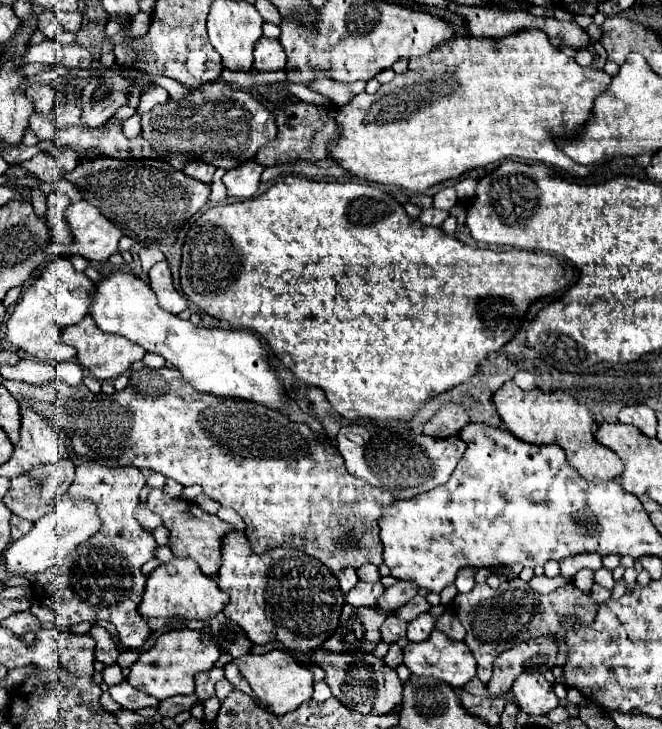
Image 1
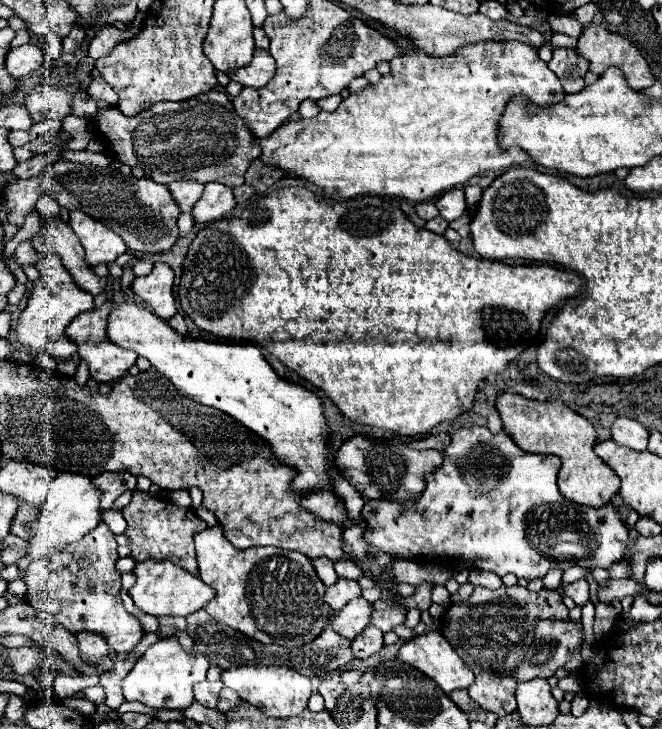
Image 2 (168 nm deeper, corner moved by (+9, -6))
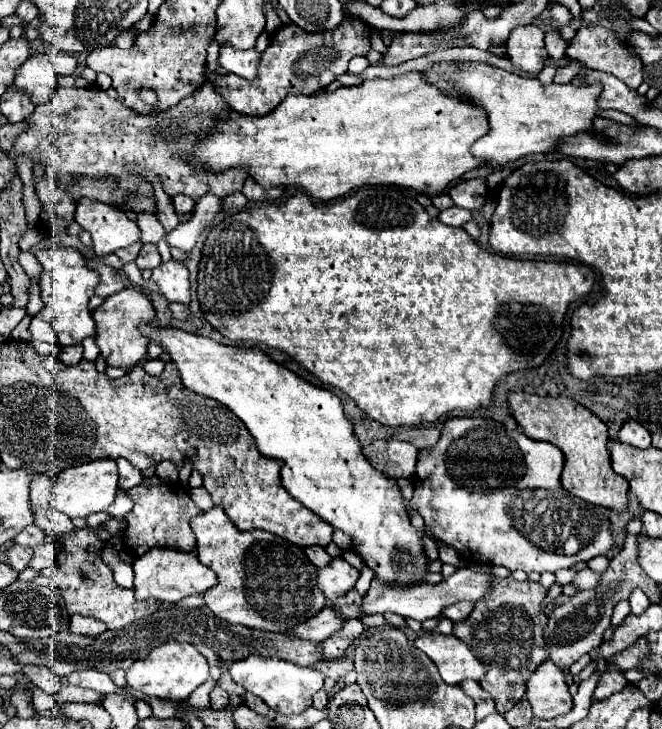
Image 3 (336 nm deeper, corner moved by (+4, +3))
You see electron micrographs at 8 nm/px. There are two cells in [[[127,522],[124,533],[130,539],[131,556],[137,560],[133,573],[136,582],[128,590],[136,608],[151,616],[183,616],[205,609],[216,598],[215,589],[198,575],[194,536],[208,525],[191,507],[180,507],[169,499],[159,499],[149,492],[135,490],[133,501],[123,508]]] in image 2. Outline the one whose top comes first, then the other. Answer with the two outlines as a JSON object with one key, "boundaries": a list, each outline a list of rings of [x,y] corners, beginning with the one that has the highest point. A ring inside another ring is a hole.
{"boundaries":[[[[135,490],[133,501],[123,508],[127,522],[124,533],[130,539],[131,556],[138,562],[147,560],[168,560],[191,574],[198,574],[198,562],[194,536],[205,530],[208,525],[191,507],[180,507],[169,499],[159,499],[149,492]]],[[[168,560],[138,562],[132,571],[136,575],[136,582],[128,593],[136,608],[147,615],[188,617],[193,612],[205,609],[216,598],[215,589],[207,586],[198,574],[191,574]]]]}

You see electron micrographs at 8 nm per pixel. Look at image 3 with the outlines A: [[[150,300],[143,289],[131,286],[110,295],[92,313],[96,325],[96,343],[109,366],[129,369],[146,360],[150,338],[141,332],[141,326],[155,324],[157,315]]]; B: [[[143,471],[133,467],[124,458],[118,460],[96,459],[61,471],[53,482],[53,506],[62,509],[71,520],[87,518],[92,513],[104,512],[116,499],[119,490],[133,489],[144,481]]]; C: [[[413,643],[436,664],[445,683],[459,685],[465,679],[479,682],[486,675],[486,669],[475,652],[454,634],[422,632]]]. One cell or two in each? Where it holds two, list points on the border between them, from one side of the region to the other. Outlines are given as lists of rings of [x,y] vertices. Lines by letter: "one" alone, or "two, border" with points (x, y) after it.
A: one
B: two, border (116, 460), (118, 475), (119, 489)
C: one

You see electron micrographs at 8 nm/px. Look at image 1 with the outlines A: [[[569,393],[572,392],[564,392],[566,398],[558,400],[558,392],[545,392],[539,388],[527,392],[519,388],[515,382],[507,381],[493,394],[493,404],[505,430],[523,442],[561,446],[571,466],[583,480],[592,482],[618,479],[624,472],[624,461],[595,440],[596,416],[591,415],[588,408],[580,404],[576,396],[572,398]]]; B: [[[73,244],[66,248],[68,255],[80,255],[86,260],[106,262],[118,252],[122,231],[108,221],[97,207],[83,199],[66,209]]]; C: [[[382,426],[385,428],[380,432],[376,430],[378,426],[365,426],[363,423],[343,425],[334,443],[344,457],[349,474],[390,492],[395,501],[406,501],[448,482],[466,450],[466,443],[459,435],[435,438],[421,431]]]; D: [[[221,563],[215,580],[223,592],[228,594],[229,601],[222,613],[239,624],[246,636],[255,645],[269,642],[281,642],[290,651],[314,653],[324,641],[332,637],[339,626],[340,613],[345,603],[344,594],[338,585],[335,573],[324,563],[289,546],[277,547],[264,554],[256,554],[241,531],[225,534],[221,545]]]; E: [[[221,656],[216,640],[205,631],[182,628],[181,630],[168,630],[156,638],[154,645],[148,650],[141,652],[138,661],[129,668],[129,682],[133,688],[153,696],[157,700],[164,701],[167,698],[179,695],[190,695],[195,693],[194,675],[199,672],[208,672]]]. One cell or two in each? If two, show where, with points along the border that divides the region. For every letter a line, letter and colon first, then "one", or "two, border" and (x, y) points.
A: one
B: one
C: one
D: one
E: one

